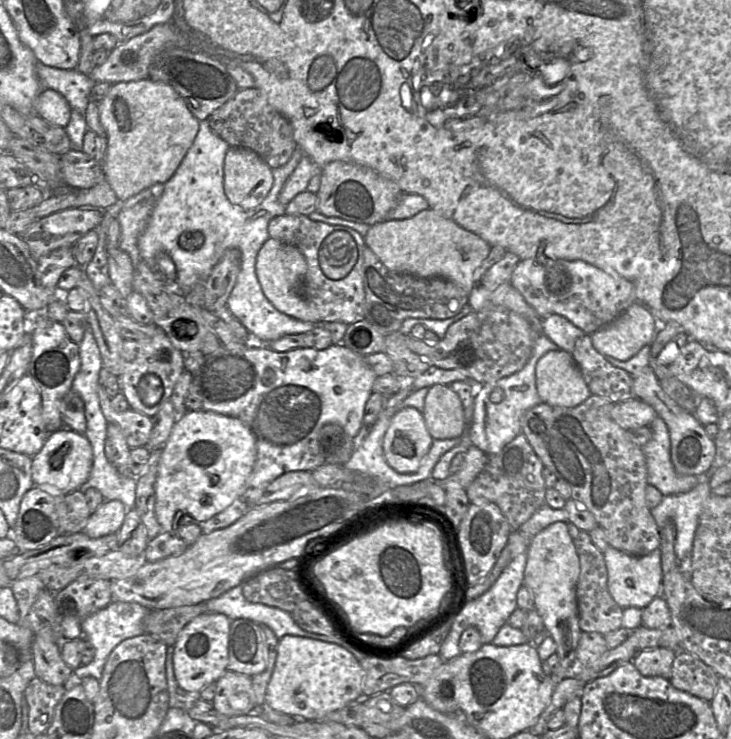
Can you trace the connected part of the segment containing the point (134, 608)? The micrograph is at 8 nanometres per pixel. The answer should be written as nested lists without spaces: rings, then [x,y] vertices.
[[[112,601],[107,607],[90,615],[82,624],[82,637],[95,651],[93,660],[76,668],[70,678],[71,683],[81,682],[86,677],[101,680],[106,661],[112,650],[126,639],[144,634],[144,618],[151,610],[134,602]]]

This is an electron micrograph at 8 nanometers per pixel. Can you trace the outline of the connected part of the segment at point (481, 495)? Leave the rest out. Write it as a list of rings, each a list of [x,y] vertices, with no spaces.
[[[521,432],[498,454],[489,455],[484,469],[466,488],[466,494],[471,503],[496,504],[507,519],[511,530],[515,531],[546,503],[547,487],[543,469],[544,464]]]

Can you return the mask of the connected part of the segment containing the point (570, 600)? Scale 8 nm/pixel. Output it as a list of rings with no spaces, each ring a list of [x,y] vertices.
[[[555,522],[534,536],[527,551],[524,585],[532,593],[535,609],[557,646],[556,653],[561,667],[552,672],[551,677],[555,683],[574,677],[576,649],[582,632],[576,596],[579,575],[580,561],[566,522]]]

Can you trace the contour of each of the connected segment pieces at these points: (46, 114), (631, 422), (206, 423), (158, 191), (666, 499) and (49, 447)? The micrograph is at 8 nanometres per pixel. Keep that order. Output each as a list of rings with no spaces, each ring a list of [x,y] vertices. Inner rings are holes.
[[[43,89],[34,103],[34,113],[41,118],[65,128],[72,114],[66,98],[52,89]]]
[[[634,398],[614,403],[611,416],[618,425],[630,431],[649,426],[658,415],[650,405]]]
[[[187,411],[181,419],[178,419],[175,423],[170,437],[164,444],[162,448],[162,455],[160,459],[160,467],[157,476],[157,480],[155,483],[155,492],[156,492],[156,506],[155,506],[155,513],[157,517],[157,521],[161,528],[162,532],[168,532],[173,529],[173,520],[176,514],[179,512],[190,515],[193,519],[197,522],[203,523],[213,516],[219,514],[220,512],[224,511],[226,508],[234,504],[235,502],[241,501],[242,495],[244,491],[247,489],[247,481],[248,478],[253,470],[255,461],[257,458],[257,450],[256,450],[256,443],[253,434],[249,430],[249,428],[239,419],[234,418],[232,416],[219,414],[212,411]]]
[[[154,184],[128,200],[118,203],[118,208],[116,208],[116,220],[121,229],[119,248],[128,254],[133,267],[142,260],[138,241],[147,227],[164,188],[165,184]]]
[[[701,481],[687,493],[663,496],[661,503],[650,510],[659,529],[664,528],[669,521],[675,523],[675,554],[678,561],[692,553],[703,504],[711,494],[709,482]]]
[[[62,427],[48,434],[43,447],[32,457],[31,477],[36,486],[69,493],[79,490],[88,480],[92,465],[93,450],[85,434]]]

